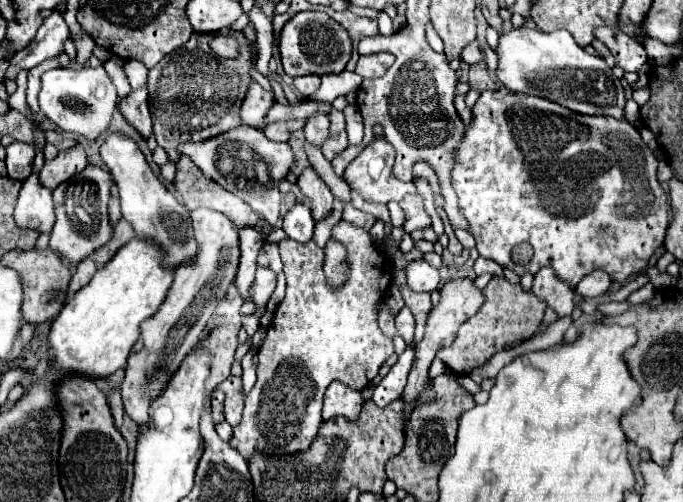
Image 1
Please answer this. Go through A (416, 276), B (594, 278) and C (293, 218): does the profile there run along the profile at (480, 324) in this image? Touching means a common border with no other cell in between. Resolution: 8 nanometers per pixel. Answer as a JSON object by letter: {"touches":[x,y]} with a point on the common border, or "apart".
{"A":"apart","B":"apart","C":"apart"}

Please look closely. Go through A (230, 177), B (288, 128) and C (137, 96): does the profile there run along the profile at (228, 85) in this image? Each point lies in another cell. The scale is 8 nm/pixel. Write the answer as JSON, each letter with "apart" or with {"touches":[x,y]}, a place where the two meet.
{"A":{"touches":[204,139]},"B":"apart","C":{"touches":[149,108]}}

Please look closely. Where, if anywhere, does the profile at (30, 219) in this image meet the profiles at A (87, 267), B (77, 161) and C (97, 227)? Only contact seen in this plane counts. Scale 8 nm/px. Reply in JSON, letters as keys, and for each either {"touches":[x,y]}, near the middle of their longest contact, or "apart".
{"A":"apart","B":{"touches":[44,183]},"C":{"touches":[53,211]}}

